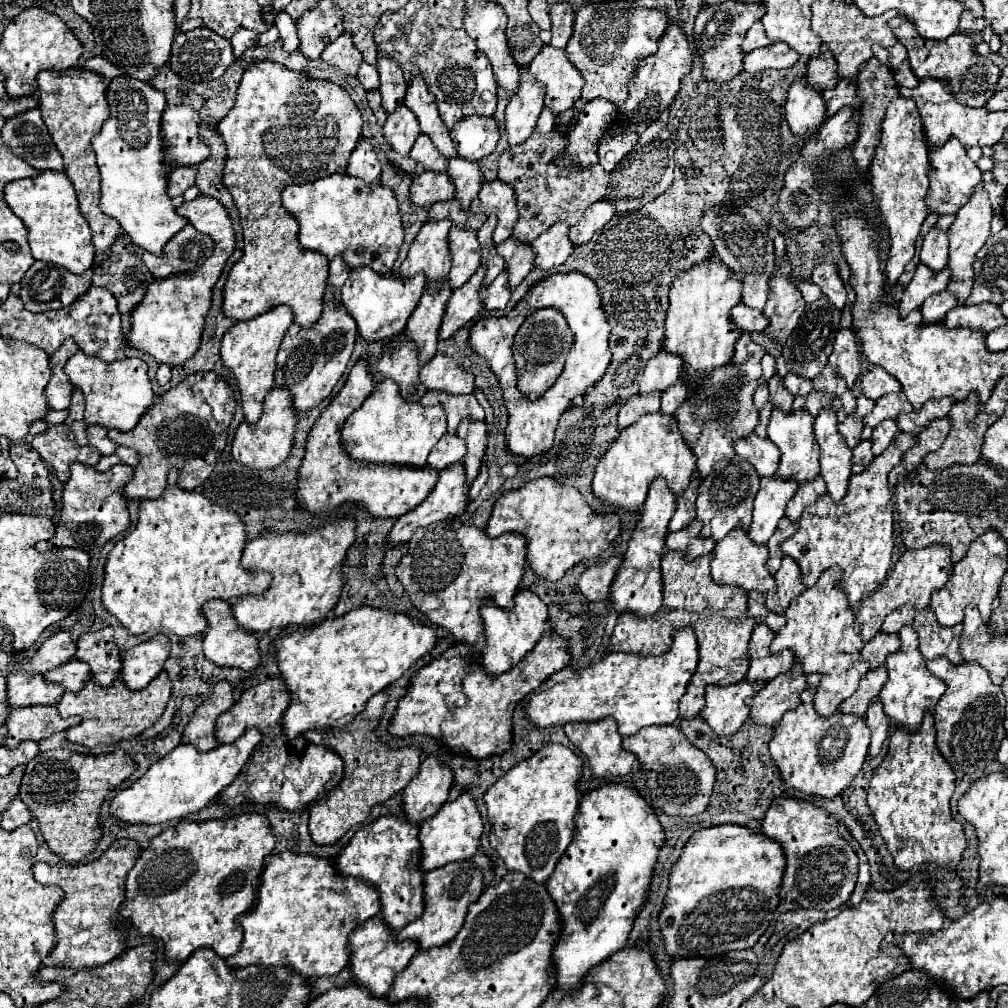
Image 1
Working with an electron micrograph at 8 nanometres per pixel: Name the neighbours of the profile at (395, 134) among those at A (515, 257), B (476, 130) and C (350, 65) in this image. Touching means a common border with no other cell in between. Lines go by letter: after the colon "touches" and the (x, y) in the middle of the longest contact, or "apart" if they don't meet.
A: apart
B: apart
C: apart

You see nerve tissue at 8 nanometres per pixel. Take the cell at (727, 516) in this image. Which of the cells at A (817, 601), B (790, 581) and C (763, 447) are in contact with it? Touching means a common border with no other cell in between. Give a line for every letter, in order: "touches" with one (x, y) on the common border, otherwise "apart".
A: apart
B: apart
C: touches (750, 463)

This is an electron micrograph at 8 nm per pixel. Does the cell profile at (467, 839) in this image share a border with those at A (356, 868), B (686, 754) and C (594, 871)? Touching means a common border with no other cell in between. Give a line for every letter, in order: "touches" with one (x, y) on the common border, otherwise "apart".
A: touches (421, 849)
B: apart
C: apart

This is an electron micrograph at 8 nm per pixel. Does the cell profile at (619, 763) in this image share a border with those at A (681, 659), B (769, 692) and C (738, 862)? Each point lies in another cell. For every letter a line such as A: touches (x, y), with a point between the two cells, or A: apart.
A: touches (599, 719)
B: apart
C: apart

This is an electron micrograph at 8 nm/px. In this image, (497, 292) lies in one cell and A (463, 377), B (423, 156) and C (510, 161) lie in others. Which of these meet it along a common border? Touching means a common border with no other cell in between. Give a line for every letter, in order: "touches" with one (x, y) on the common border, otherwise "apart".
A: apart
B: apart
C: apart

